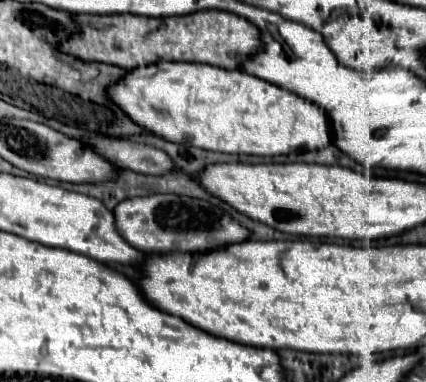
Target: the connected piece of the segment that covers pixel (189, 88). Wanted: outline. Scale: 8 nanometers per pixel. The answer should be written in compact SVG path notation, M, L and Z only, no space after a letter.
M157 63L141 69L133 69L109 89L109 97L141 127L151 133L173 141L187 143L201 149L221 151L221 153L245 153L245 155L289 155L295 151L313 151L327 147L327 141L333 139L333 123L325 109L305 101L303 97L293 95L289 89L281 89L253 77L245 71L225 71L205 63Z

